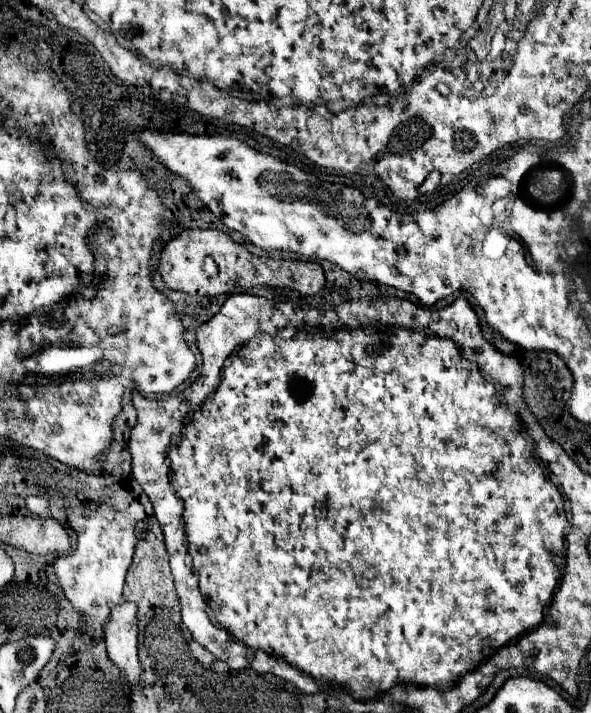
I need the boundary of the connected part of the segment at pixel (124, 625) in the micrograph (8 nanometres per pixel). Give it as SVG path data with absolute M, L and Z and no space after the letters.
M132 602L112 608L112 614L104 626L104 640L110 660L126 674L130 684L138 684L142 668L138 662L136 606Z

